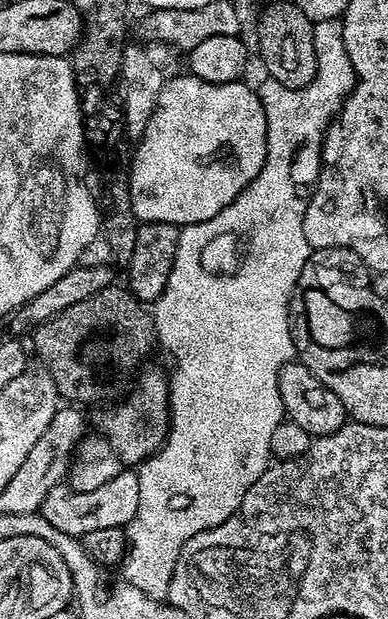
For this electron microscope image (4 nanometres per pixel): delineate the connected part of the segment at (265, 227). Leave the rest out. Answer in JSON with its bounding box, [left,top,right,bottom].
[123,19,357,600]

